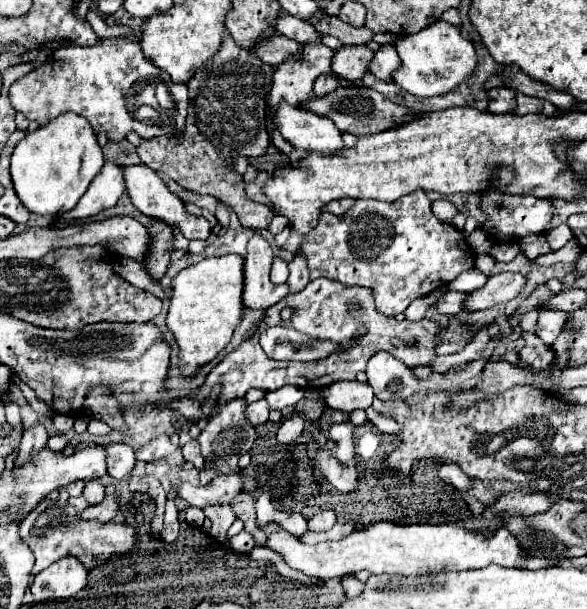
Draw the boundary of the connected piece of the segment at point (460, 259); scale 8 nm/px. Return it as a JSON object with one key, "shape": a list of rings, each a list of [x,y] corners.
{"shape":[[[411,192],[395,202],[357,200],[347,216],[323,212],[299,250],[307,256],[311,280],[329,278],[345,286],[367,286],[375,292],[375,308],[385,316],[405,312],[413,300],[445,288],[459,274],[475,268],[475,254],[465,236],[433,216],[425,192]]]}

